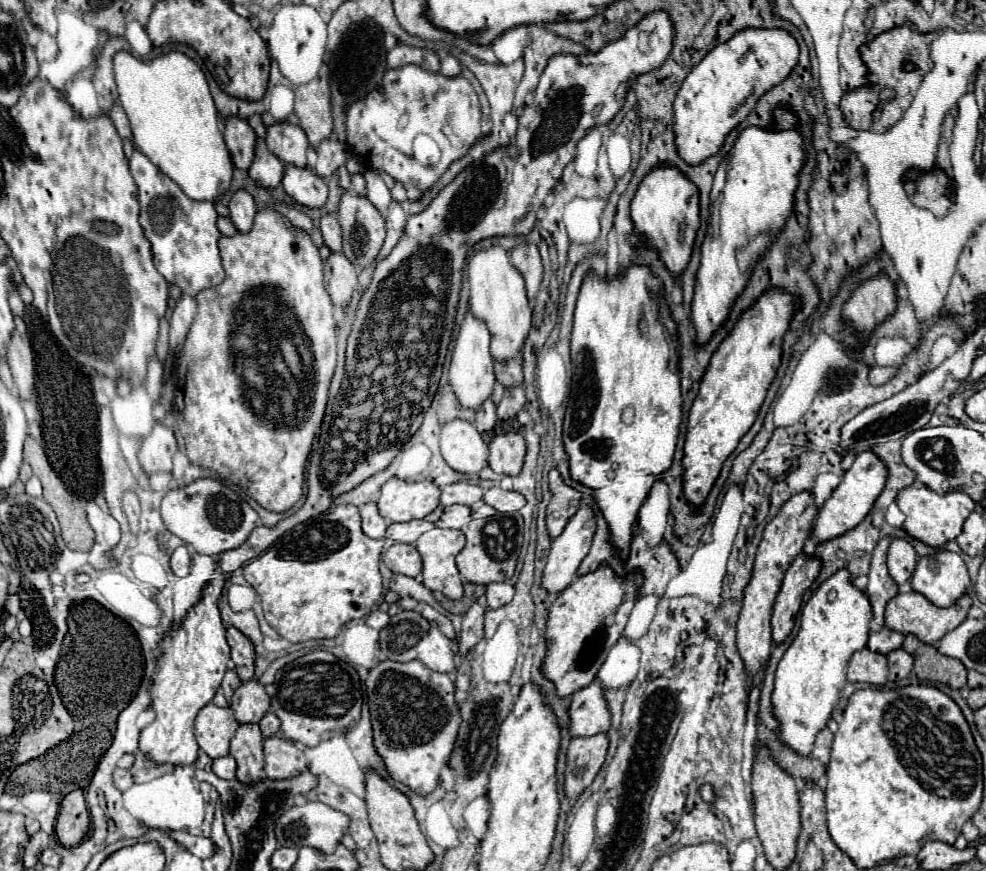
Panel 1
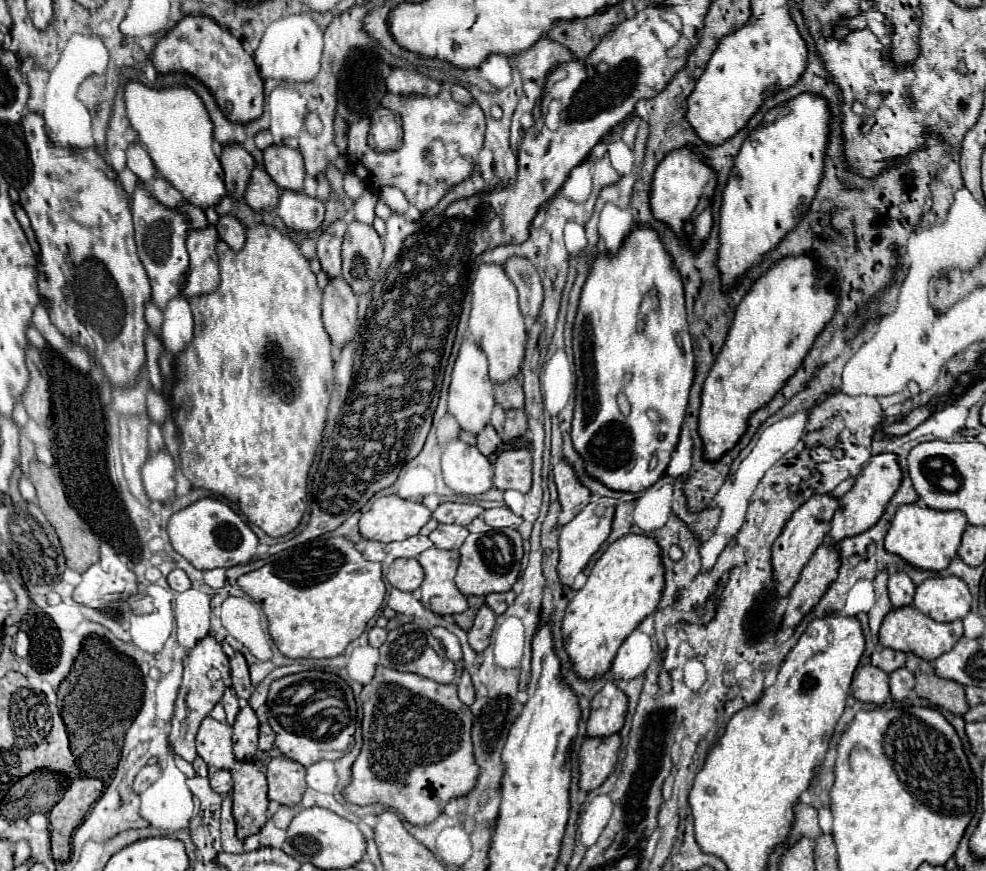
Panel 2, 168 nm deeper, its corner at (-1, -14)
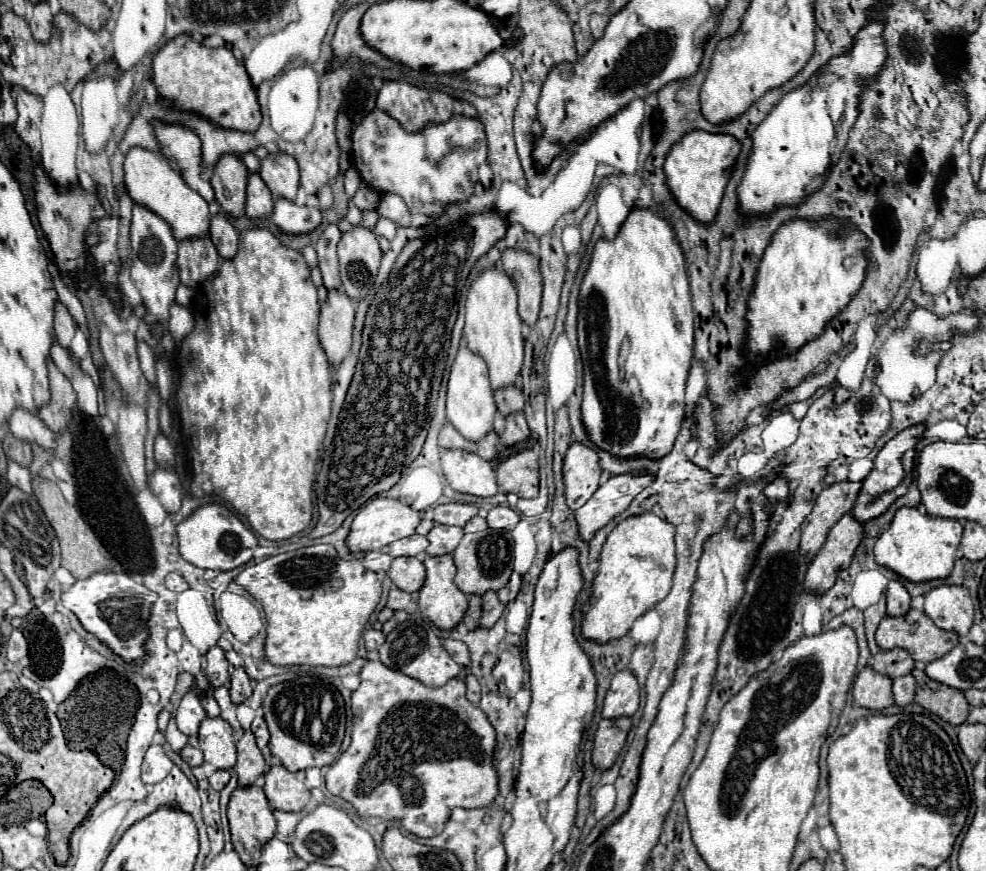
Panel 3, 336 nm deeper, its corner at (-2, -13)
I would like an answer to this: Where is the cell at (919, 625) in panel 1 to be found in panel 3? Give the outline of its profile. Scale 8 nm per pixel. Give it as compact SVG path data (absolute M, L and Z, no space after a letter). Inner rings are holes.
M911 609L911 611L907 611L907 615L901 615L901 617L885 617L877 627L875 639L877 639L877 645L885 651L901 647L901 649L907 649L915 661L929 663L929 661L935 661L935 659L947 655L947 651L951 651L955 647L955 643L959 641L959 635L953 631L939 629L923 611Z

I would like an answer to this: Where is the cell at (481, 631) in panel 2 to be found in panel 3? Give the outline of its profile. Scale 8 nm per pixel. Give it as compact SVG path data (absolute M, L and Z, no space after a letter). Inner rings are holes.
M487 591L483 595L483 617L481 617L481 627L493 627L497 619L501 617L505 605L497 599L495 591Z

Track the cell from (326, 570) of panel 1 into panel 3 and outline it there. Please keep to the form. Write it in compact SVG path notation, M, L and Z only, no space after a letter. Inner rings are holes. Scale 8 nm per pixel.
M311 545L297 551L267 557L265 561L243 569L235 583L245 587L257 603L261 603L267 619L265 657L273 665L311 665L311 667L339 667L355 659L363 627L369 621L381 599L381 581L377 573L365 571L359 559L343 561L331 545Z

